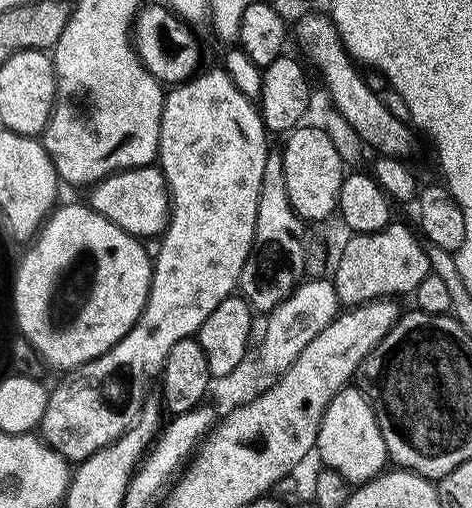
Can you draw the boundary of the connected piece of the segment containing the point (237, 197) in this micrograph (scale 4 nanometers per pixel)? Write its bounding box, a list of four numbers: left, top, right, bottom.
[39,68,271,463]

